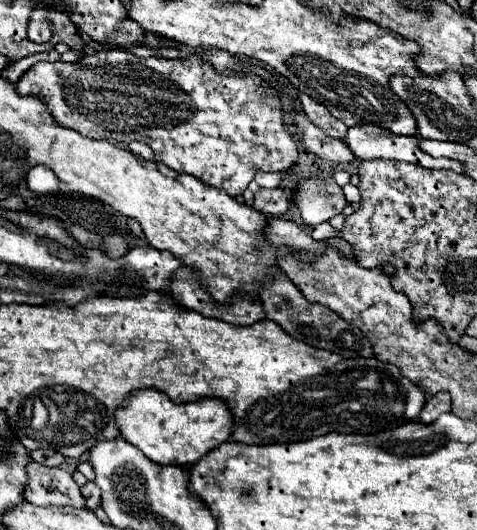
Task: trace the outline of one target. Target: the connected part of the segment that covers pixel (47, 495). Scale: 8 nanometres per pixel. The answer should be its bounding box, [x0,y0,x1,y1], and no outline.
[25,460,85,508]

